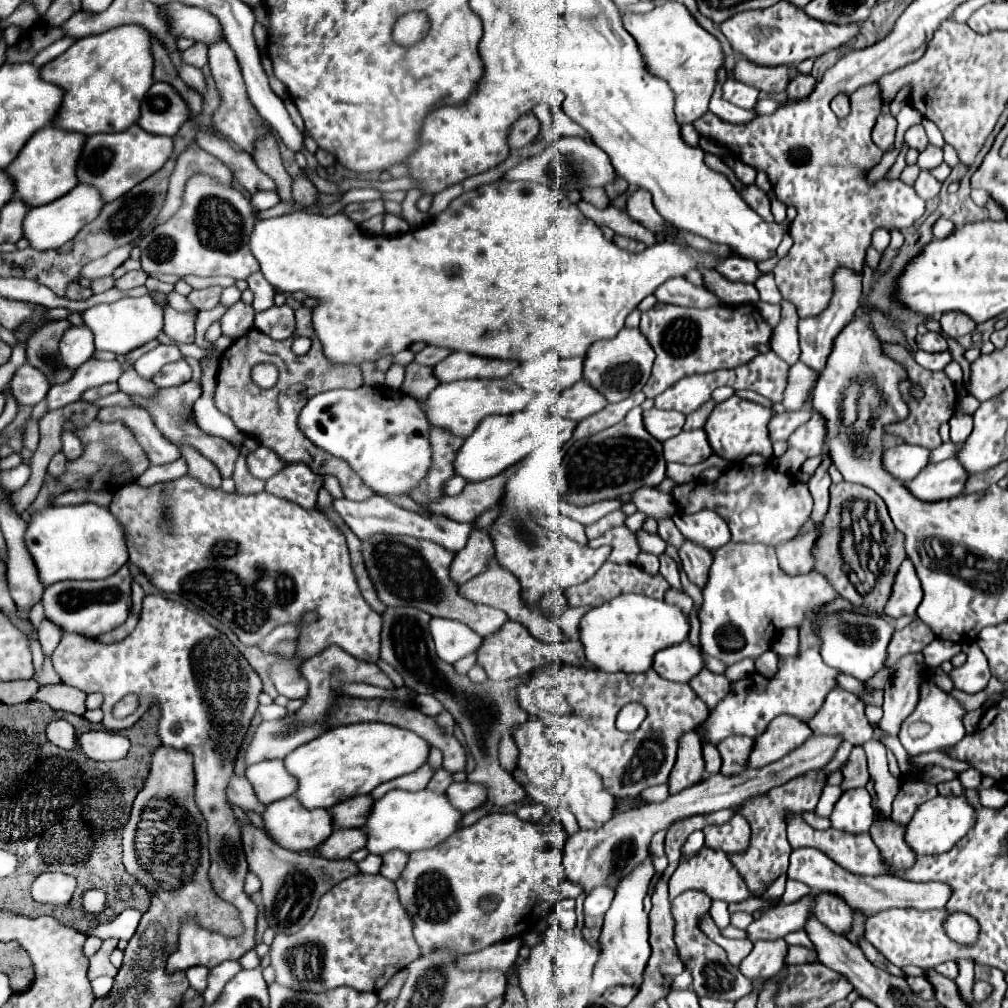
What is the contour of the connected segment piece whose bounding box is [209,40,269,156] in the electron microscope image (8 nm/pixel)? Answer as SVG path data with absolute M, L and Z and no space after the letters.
M225 40L209 46L209 66L211 66L211 74L213 74L215 86L219 90L219 96L221 96L221 104L211 118L211 126L213 126L215 134L227 138L229 142L237 144L243 152L253 156L255 142L259 138L263 138L263 134L267 134L269 128L265 126L263 118L257 114L255 106L251 104L251 100L247 96L247 90L245 90L243 76L241 76L241 68L239 68L237 58L235 58L235 52L231 50L231 46Z

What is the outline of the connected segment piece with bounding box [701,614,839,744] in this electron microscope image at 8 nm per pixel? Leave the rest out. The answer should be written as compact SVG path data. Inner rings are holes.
M813 614L805 618L799 628L799 656L797 658L781 658L779 672L773 678L765 678L761 674L751 674L743 680L731 682L731 692L719 702L719 706L709 714L703 724L703 732L709 742L717 744L721 738L731 734L745 734L745 736L759 736L767 724L777 714L797 716L799 720L809 720L815 716L819 706L823 704L827 692L835 686L835 676L839 674L835 668L825 666L819 654L819 638L813 632Z

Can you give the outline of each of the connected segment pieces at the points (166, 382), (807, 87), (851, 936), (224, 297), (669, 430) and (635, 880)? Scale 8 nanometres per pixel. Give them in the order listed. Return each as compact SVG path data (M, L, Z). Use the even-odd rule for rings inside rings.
M185 360L163 366L163 370L159 370L159 374L155 374L155 378L153 378L155 386L159 386L159 388L179 386L187 380L191 380L191 366Z
M795 74L795 78L789 82L787 98L789 100L807 98L807 94L811 94L811 90L815 90L815 80L811 76L805 76L805 74Z
M853 910L853 924L851 924L851 930L845 934L845 938L853 944L859 944L865 938L865 922L867 922L867 916L859 910Z
M229 286L229 288L225 288L223 294L221 294L221 304L233 306L239 298L241 298L241 290L239 290L237 286Z
M653 408L643 414L643 422L649 434L653 434L659 442L665 442L667 438L673 438L683 430L685 416L679 412L665 412Z
M651 856L629 876L625 876L615 892L613 904L605 914L603 922L603 932L599 938L601 954L599 962L595 966L595 982L599 990L607 990L611 986L633 986L639 990L643 984L643 972L647 966L647 960L651 956L651 946L649 946L649 918L643 912L643 898L647 896L649 882L653 878L655 870L651 864Z

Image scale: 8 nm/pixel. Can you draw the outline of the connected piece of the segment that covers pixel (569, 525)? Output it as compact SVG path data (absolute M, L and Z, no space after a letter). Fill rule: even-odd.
M563 518L563 524L559 526L559 530L561 530L565 536L569 536L571 540L575 540L575 542L579 542L579 544L587 544L587 536L585 536L585 532L583 532L583 528L581 528L579 522L575 522L575 520L571 520L571 518Z

